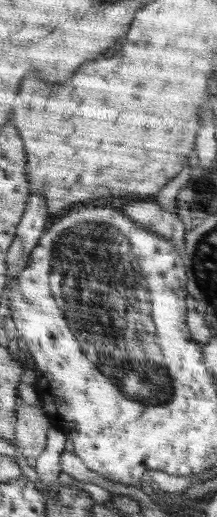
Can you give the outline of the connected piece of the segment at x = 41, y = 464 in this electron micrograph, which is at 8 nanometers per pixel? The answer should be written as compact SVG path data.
M51 427L47 432L47 443L44 450L32 461L44 486L57 486L58 476L62 472L60 457L65 451L67 436L60 430Z

